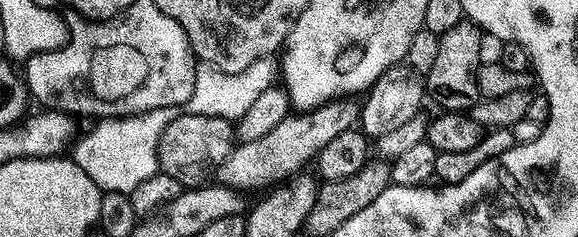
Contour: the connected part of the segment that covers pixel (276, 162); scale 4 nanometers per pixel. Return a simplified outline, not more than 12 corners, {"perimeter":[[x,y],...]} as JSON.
{"perimeter":[[351,95],[292,112],[236,144],[218,176],[240,191],[306,170],[359,125]]}

